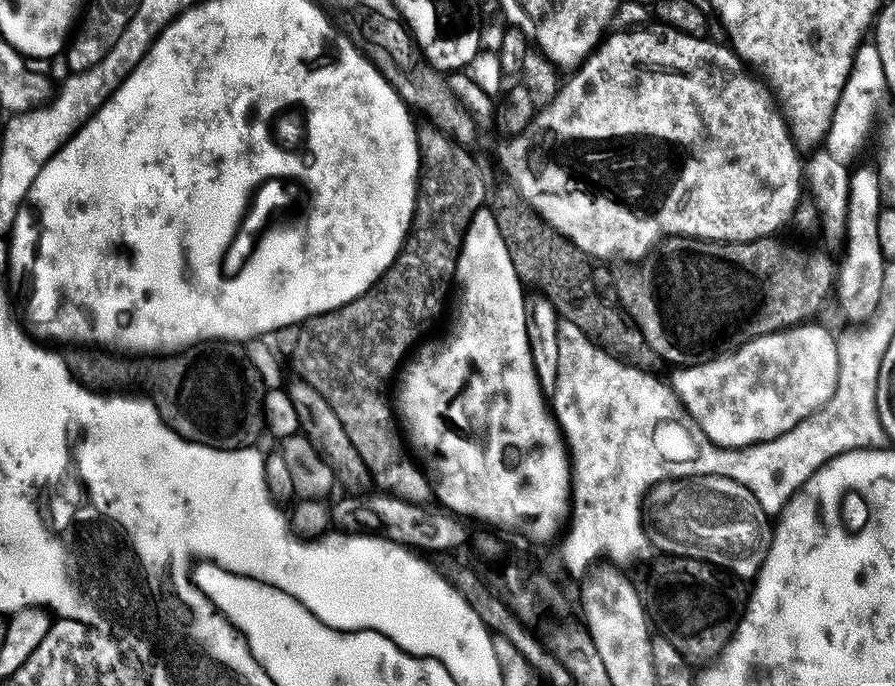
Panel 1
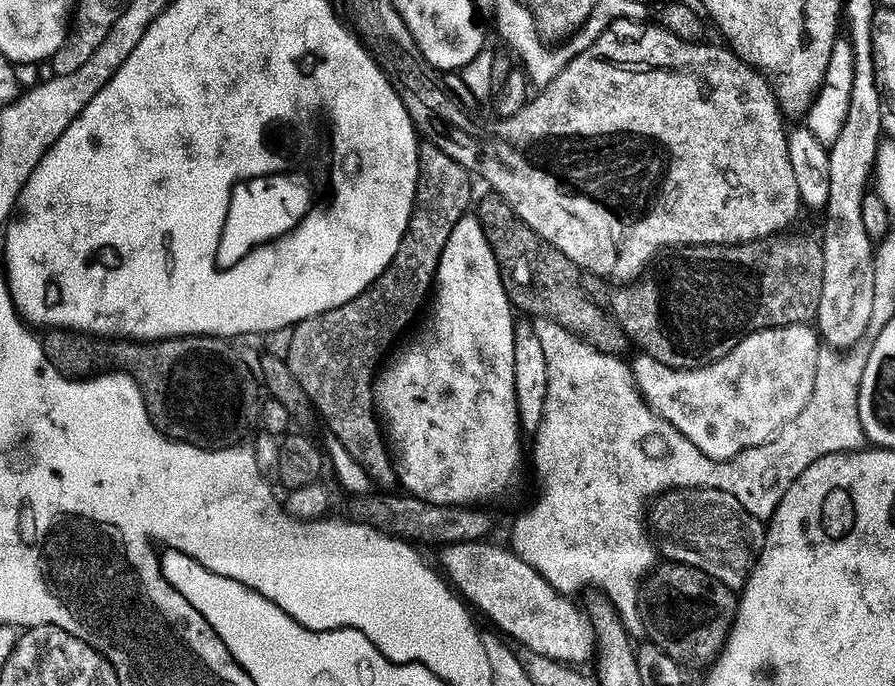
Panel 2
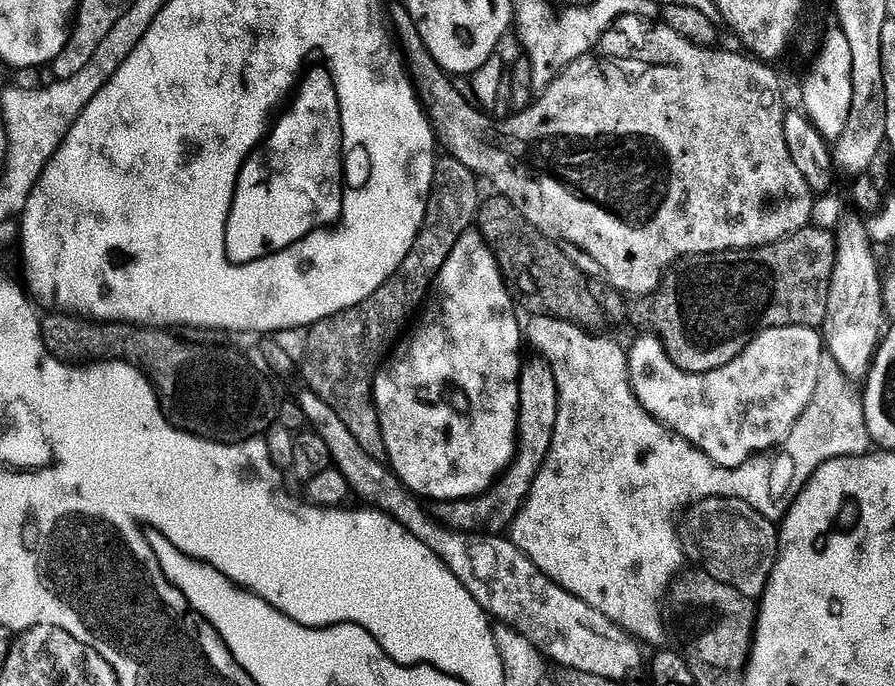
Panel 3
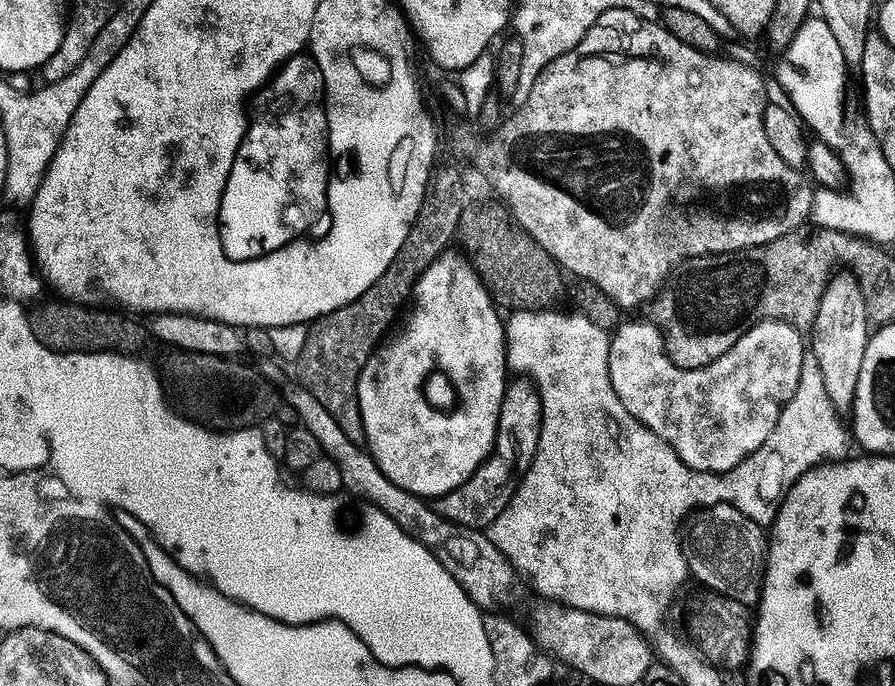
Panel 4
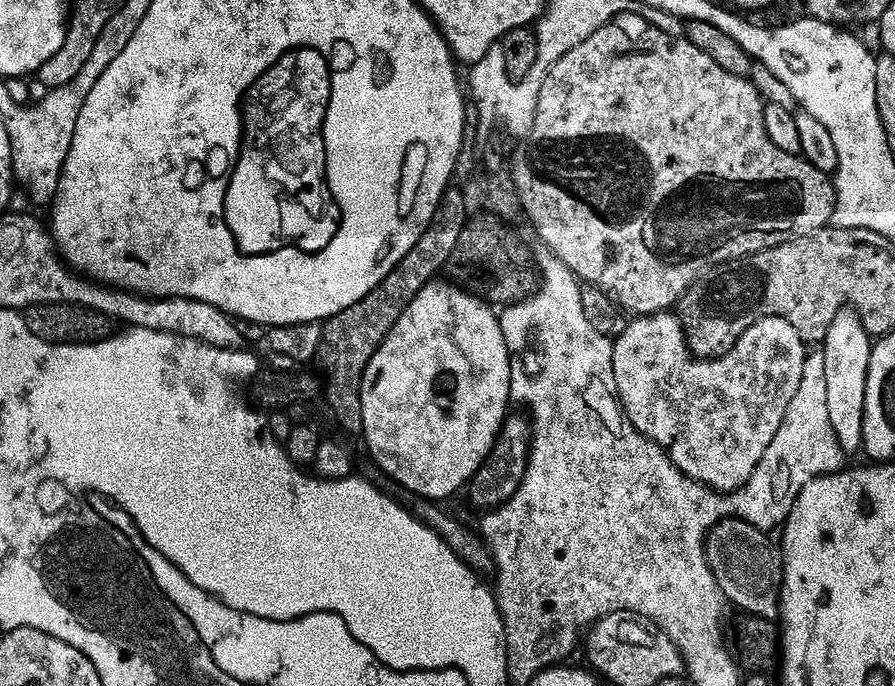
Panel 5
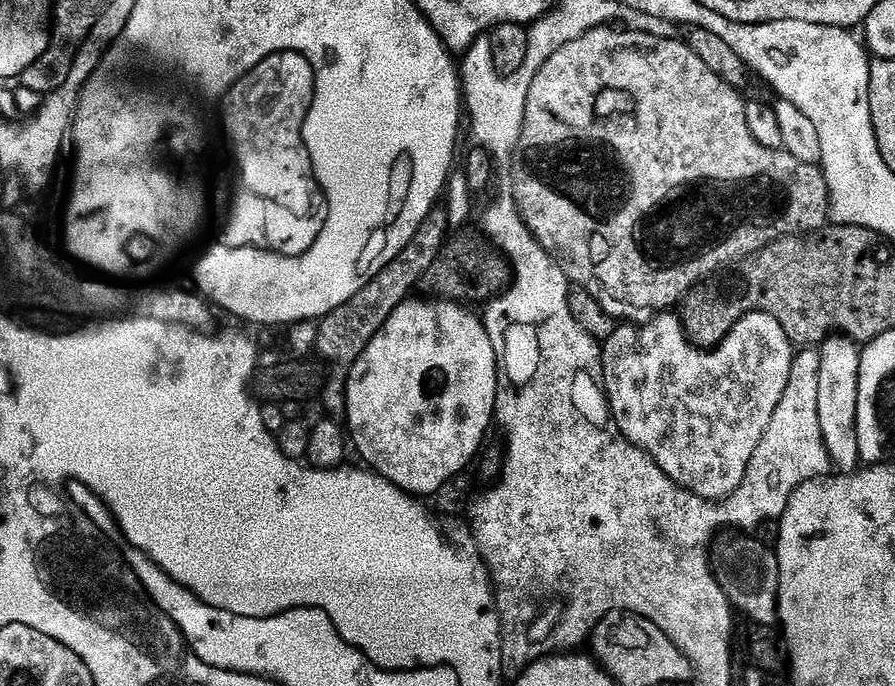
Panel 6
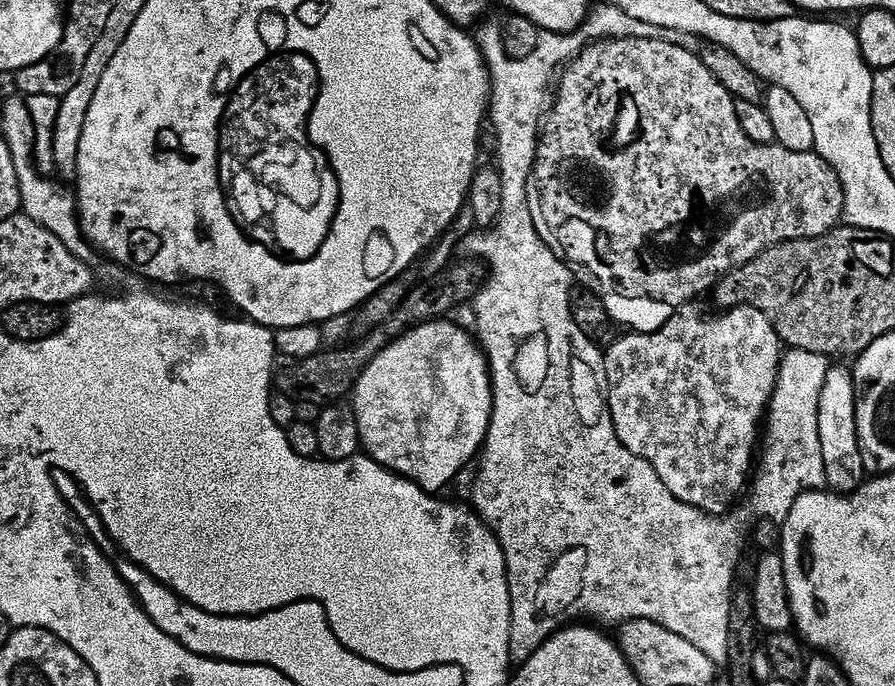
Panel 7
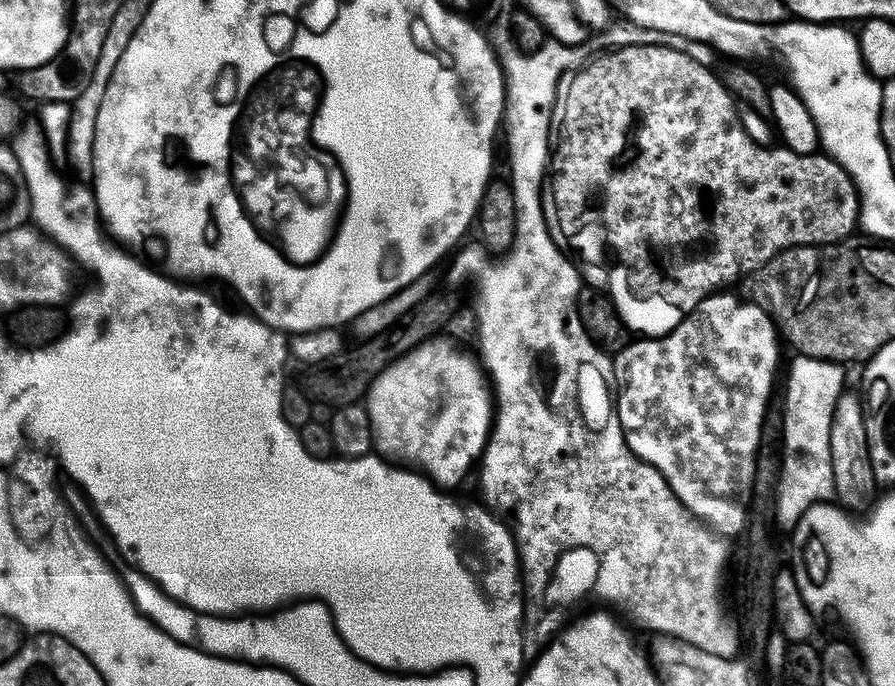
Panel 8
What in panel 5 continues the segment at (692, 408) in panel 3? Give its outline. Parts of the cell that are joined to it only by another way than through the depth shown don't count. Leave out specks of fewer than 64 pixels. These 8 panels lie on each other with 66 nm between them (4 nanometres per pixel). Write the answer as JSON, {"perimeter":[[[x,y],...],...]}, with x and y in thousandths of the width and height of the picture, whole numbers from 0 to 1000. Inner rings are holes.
{"perimeter":[[[744,453],[735,455],[731,461],[716,461],[707,465],[698,477],[696,487],[687,491],[684,503],[683,558],[686,561],[688,580],[697,598],[702,617],[707,618],[712,630],[715,630],[723,641],[728,641],[730,646],[734,647],[751,671],[751,678],[761,691],[769,694],[780,706],[785,706],[789,711],[810,720],[822,717],[831,707],[841,691],[842,682],[847,679],[847,673],[850,672],[851,662],[856,657],[856,650],[859,650],[860,644],[865,644],[865,633],[869,633],[869,627],[876,614],[878,598],[883,592],[887,574],[892,574],[892,563],[896,563],[896,539],[898,538],[899,523],[901,503],[892,487],[892,481],[887,481],[887,475],[883,475],[883,469],[878,469],[874,464],[858,461],[854,466],[848,466],[842,475],[838,475],[838,481],[834,481],[834,487],[829,487],[827,497],[809,519],[799,525],[779,525],[769,512],[769,501],[764,497],[764,483],[760,475],[759,462],[750,453]]]}

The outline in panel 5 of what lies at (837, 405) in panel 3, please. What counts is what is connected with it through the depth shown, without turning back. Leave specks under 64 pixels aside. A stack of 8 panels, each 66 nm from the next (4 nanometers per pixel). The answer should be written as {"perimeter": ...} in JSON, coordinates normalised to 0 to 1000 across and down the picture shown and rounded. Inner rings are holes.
{"perimeter":[[[912,510],[907,519],[904,517],[898,528],[896,539],[896,563],[892,563],[892,574],[883,586],[883,592],[876,605],[874,621],[869,633],[865,633],[863,659],[872,653],[876,665],[885,665],[880,671],[880,682],[889,682],[888,713],[895,717],[903,707],[904,700],[909,700],[914,694],[931,694],[944,681],[945,663],[939,653],[935,638],[933,638],[932,622],[927,618],[926,599],[923,589],[923,555],[922,529],[918,512]]]}

